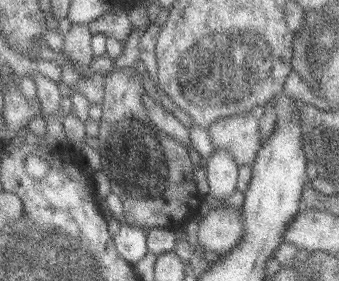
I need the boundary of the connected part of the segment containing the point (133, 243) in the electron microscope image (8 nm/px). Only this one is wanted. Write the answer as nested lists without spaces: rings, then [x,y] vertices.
[[[126,225],[121,226],[112,238],[117,256],[127,264],[135,264],[146,255],[145,234],[140,229]]]

